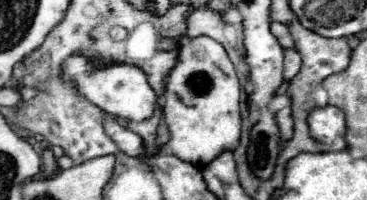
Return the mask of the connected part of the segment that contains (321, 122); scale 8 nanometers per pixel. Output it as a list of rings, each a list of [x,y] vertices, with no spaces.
[[[322,106],[308,112],[308,128],[316,142],[332,144],[334,138],[346,134],[344,112],[336,106]]]

